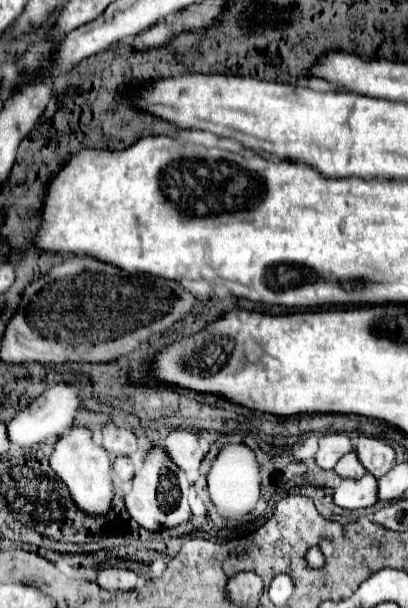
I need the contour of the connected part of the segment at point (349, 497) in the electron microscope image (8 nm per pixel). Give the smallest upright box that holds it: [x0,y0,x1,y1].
[333,473,377,511]

